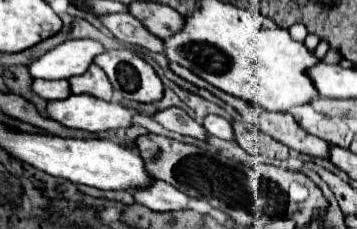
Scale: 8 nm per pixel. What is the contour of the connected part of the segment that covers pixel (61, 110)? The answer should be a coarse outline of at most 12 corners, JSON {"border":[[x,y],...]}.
{"border":[[89,95],[49,101],[49,119],[85,131],[129,127],[133,111]]}

